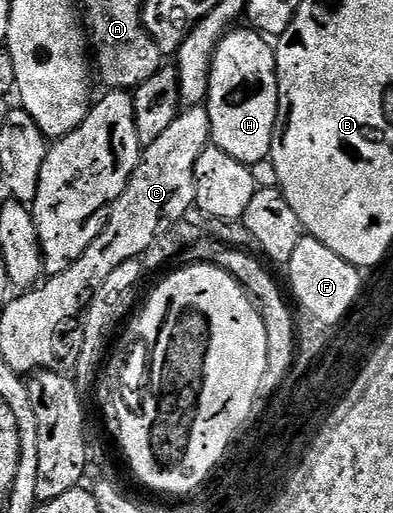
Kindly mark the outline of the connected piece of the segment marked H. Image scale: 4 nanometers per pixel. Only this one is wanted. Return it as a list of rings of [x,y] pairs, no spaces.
[[[235,26],[226,32],[215,51],[208,78],[205,107],[211,123],[211,140],[214,147],[225,150],[229,158],[252,166],[271,155],[273,138],[279,128],[279,75],[272,41],[250,26]]]

